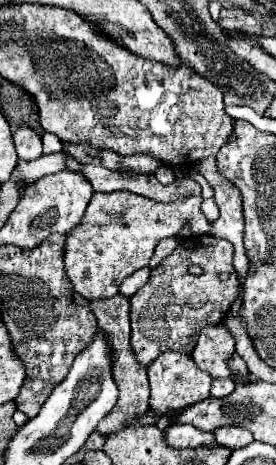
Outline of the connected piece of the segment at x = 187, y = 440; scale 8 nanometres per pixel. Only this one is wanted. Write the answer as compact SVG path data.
M175 422L165 430L165 442L173 448L215 446L211 432L201 432L189 424L175 424Z

